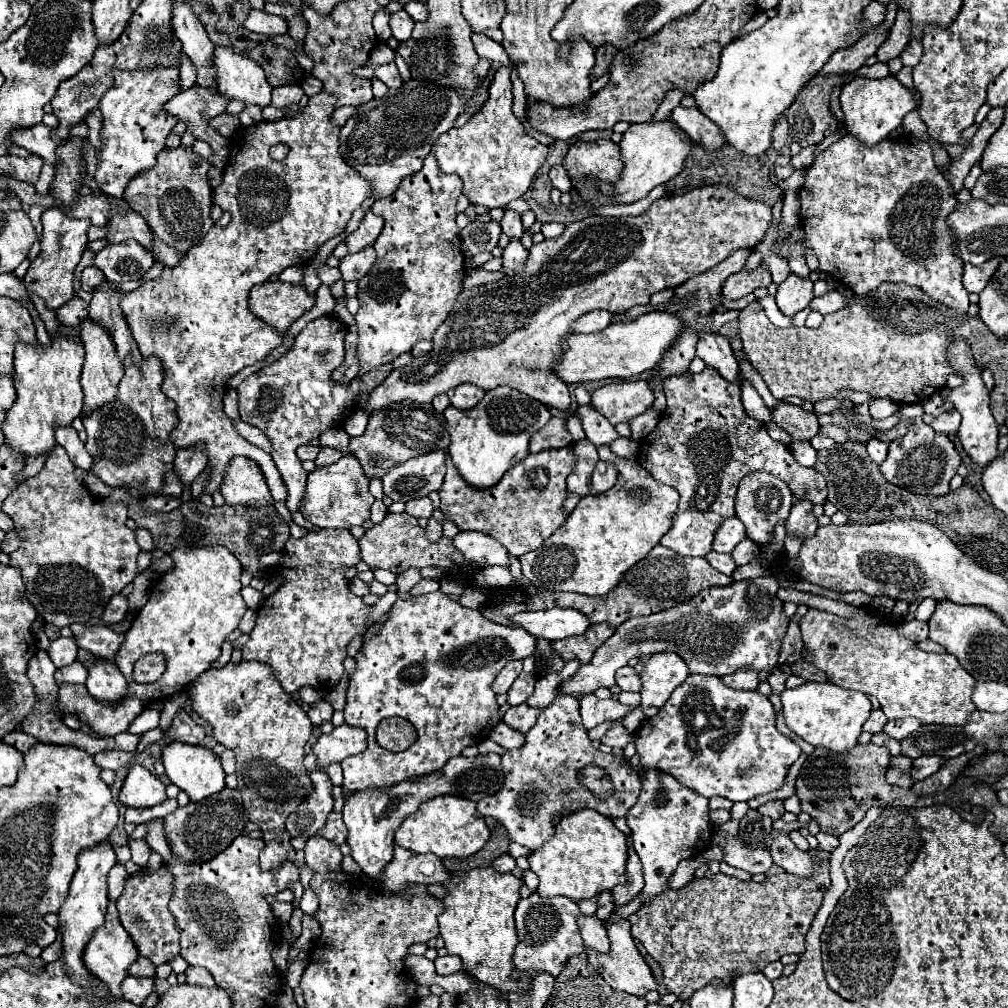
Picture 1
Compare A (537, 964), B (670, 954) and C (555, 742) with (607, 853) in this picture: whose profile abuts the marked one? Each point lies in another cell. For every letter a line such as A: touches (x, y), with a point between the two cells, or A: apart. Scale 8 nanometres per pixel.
A: touches (556, 896)
B: apart
C: touches (590, 808)

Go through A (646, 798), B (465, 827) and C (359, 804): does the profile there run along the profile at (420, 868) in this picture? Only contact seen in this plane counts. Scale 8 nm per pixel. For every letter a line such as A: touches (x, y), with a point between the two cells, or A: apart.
A: apart
B: touches (418, 852)
C: touches (386, 864)

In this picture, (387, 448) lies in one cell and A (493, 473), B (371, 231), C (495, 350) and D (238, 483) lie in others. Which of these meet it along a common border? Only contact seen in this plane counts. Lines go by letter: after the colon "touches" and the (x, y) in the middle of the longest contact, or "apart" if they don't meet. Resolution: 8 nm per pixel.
A: touches (446, 431)
B: apart
C: touches (400, 401)
D: apart

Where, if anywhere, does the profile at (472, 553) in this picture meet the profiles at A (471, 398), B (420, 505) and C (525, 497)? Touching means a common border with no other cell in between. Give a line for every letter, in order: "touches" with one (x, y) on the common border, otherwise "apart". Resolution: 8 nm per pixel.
A: apart
B: apart
C: touches (490, 536)

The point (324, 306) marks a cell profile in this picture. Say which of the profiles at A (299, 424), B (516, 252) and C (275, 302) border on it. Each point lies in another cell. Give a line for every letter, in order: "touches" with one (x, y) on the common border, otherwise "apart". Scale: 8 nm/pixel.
A: touches (313, 320)
B: apart
C: touches (301, 316)

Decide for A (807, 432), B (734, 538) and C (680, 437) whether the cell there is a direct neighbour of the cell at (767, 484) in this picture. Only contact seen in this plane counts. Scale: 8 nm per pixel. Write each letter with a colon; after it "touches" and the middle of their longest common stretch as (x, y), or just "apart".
A: apart
B: touches (742, 524)
C: touches (766, 472)

